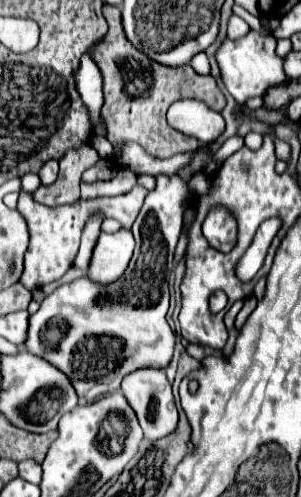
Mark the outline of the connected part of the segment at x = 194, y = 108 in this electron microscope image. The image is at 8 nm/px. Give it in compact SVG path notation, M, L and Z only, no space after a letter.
M194 99L176 101L168 109L168 123L178 131L196 137L200 143L216 141L225 130L222 115Z

